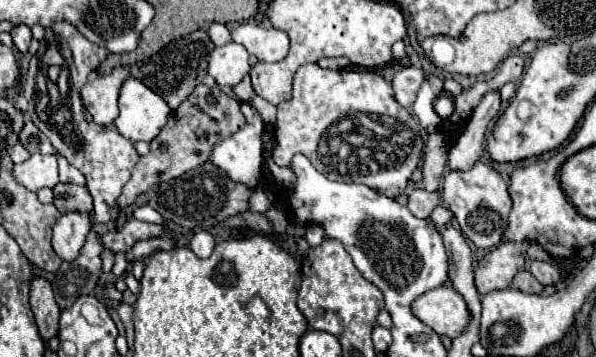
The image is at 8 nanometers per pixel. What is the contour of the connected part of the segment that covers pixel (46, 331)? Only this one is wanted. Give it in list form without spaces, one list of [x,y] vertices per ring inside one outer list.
[[[36,277],[30,281],[30,309],[34,313],[36,325],[44,339],[58,335],[58,317],[60,309],[54,301],[52,287],[46,279]]]

